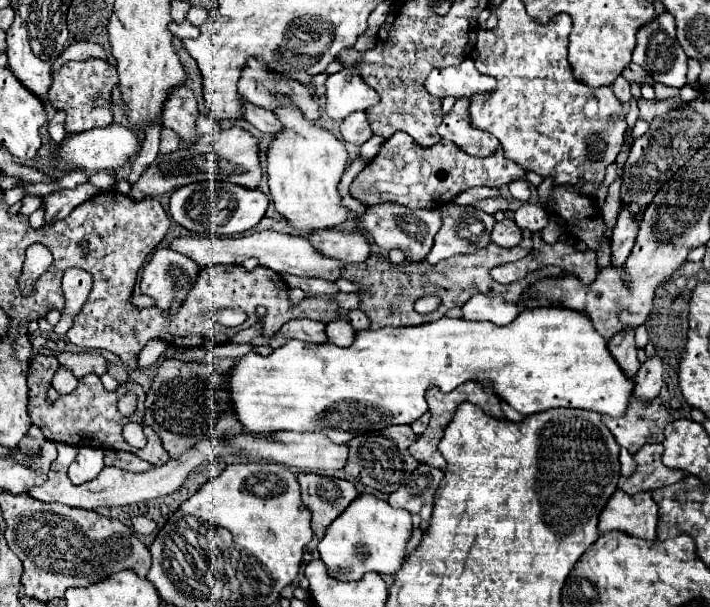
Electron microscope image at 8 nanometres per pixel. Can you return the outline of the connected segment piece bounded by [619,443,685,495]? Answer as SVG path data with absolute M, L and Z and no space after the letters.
M661 443L643 445L637 451L637 455L633 455L635 463L639 465L637 471L631 477L621 477L619 479L619 489L629 493L629 495L635 495L635 493L661 489L661 487L667 487L671 483L681 481L685 477L685 473L665 467L661 463L661 453L663 453Z

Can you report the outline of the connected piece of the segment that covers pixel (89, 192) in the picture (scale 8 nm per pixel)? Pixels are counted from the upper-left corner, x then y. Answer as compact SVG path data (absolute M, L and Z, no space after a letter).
M79 185L75 189L63 189L63 191L55 191L47 197L43 197L43 205L45 205L45 219L47 221L61 221L67 217L67 213L81 205L83 201L91 199L97 193L95 185Z

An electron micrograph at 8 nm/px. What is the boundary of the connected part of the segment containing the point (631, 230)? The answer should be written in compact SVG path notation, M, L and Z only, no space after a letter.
M625 205L617 217L617 225L613 229L613 239L611 239L611 267L621 267L625 265L637 237L639 223L631 217L629 207Z

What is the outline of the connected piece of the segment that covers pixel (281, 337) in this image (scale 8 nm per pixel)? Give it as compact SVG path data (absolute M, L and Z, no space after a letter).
M293 319L289 323L285 323L279 333L275 333L269 339L269 345L273 349L285 345L291 339L299 339L305 343L327 343L327 335L325 335L325 323L321 321L313 321L313 319Z

